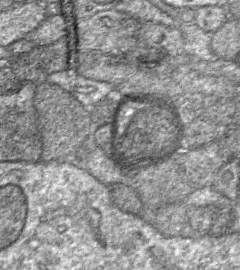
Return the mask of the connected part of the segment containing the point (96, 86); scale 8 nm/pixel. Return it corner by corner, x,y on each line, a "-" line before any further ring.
66,70
49,75
45,83
61,87
73,95
84,107
92,108
107,96
115,96
113,84
86,78
75,70

